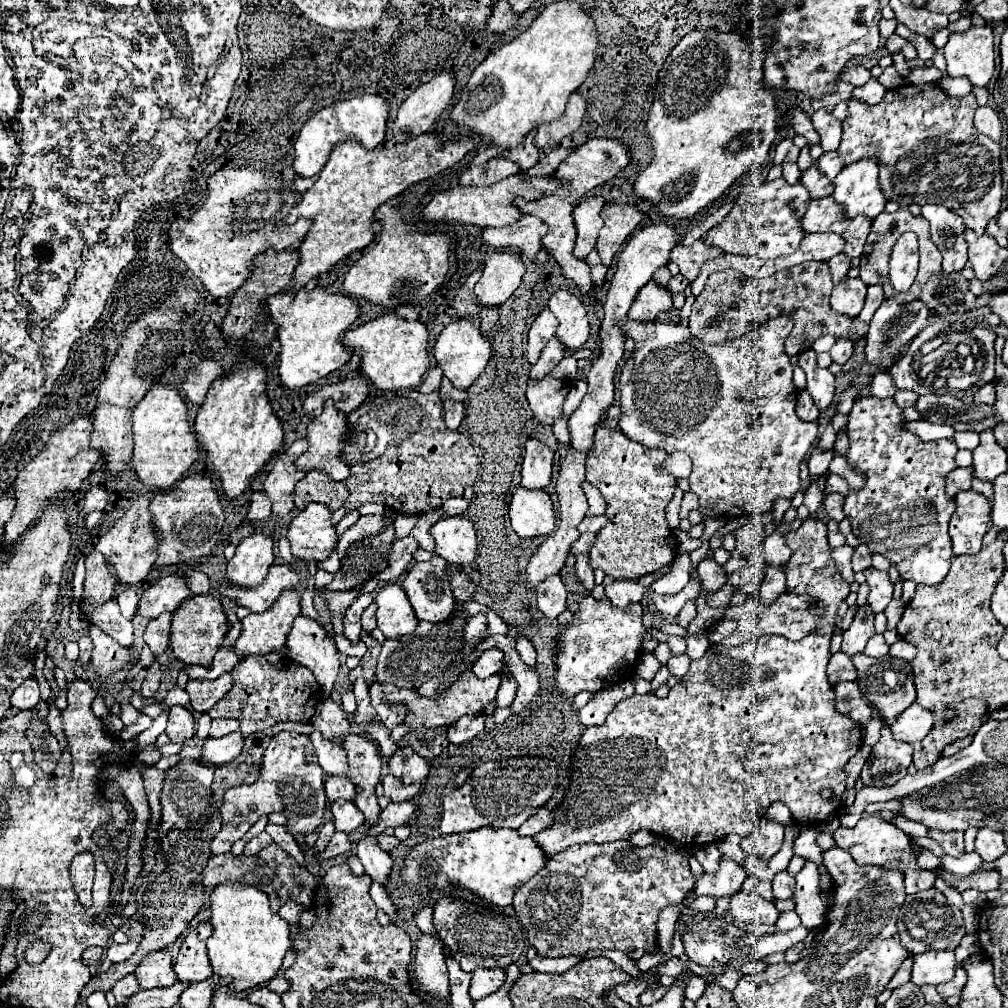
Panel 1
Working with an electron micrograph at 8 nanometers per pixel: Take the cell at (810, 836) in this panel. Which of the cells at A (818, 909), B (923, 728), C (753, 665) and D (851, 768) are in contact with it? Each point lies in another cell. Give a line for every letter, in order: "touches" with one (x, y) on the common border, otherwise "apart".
A: touches (811, 860)
B: apart
C: touches (809, 824)
D: apart

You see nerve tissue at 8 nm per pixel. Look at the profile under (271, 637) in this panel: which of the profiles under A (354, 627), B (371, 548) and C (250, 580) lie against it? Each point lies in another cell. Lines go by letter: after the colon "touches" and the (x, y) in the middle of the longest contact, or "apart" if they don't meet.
A: apart
B: apart
C: apart

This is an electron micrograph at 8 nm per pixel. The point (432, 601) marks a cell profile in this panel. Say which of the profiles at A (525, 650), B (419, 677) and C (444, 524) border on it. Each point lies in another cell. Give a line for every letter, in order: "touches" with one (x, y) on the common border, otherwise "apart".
A: apart
B: touches (442, 620)
C: touches (444, 559)

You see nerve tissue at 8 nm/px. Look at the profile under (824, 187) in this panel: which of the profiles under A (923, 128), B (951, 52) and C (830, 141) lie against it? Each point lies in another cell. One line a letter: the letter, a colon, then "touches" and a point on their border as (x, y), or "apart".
A: touches (822, 173)
B: apart
C: apart

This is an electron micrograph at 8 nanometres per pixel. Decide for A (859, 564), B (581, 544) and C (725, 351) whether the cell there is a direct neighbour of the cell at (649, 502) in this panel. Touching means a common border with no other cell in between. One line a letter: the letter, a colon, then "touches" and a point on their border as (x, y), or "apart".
A: apart
B: touches (590, 544)
C: touches (639, 442)

